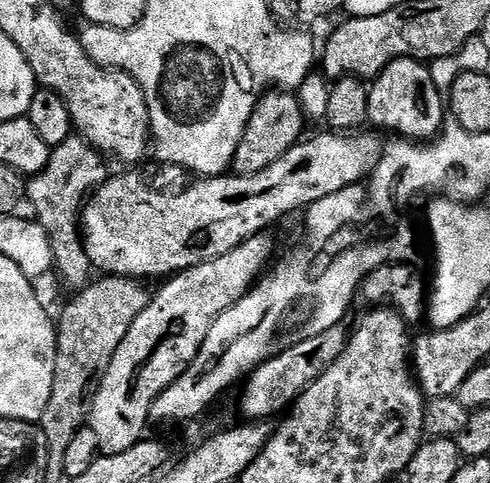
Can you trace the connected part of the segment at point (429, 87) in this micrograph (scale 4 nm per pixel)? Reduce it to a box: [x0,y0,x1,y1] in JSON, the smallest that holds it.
[368,56,446,142]

